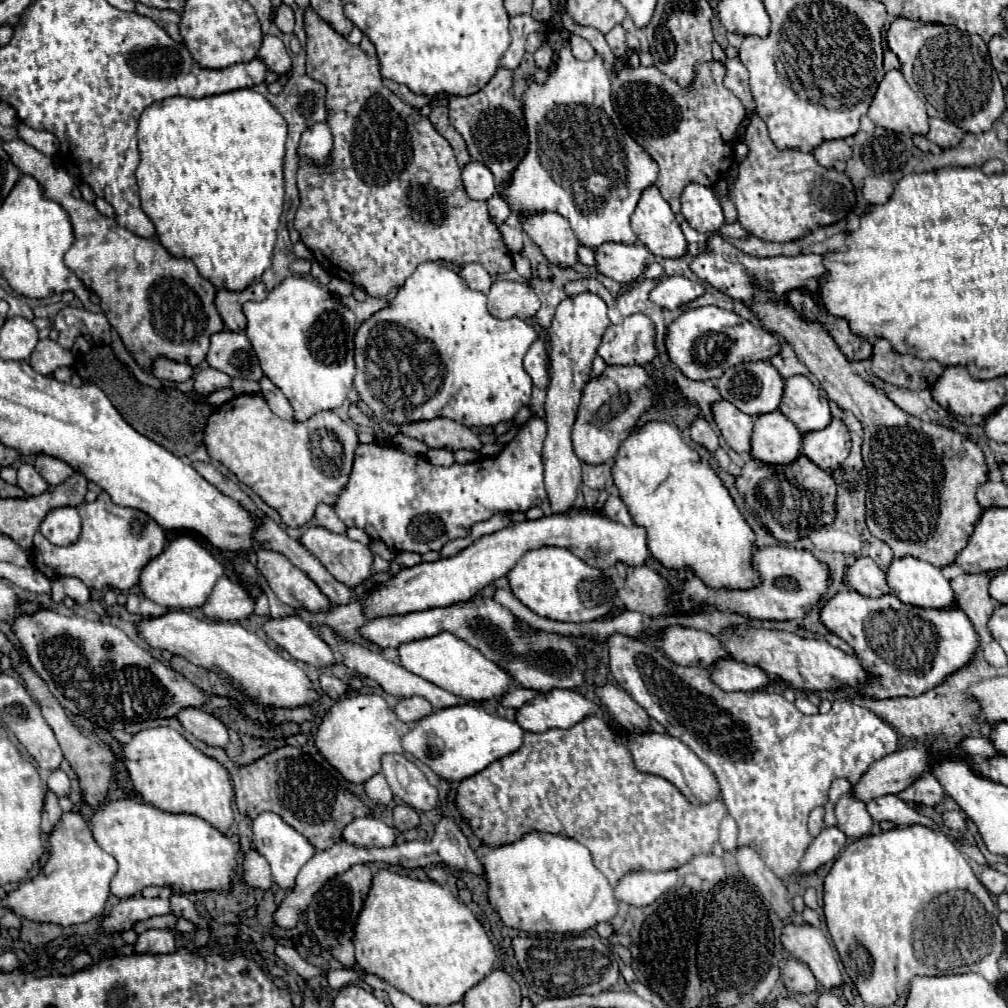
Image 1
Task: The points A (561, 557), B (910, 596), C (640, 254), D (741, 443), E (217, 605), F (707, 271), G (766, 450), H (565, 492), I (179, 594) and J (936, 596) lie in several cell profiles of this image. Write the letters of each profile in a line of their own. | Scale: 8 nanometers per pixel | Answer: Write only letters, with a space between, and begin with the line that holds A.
A
B J
C
D
E
F
G
H
I

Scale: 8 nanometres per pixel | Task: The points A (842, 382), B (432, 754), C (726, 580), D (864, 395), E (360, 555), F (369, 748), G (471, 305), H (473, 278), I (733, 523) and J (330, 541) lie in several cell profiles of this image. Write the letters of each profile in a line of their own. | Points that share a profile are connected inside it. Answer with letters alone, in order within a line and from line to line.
A D
B
C I
E J
F
G
H

